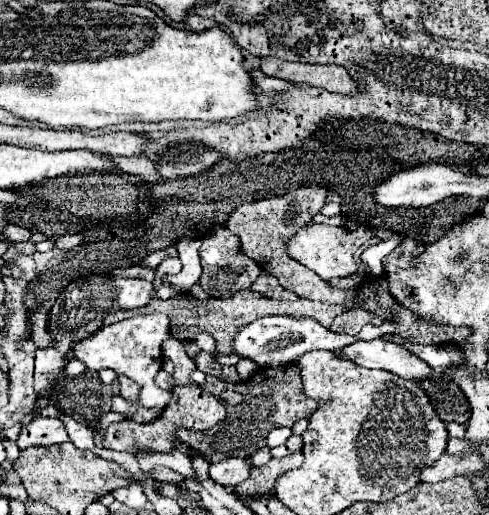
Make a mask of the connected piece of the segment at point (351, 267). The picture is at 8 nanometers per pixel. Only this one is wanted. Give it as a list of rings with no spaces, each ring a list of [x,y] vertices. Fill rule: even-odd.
[[[312,224],[308,228],[302,228],[294,238],[290,238],[288,244],[288,254],[304,264],[306,268],[314,270],[322,280],[332,280],[332,278],[346,278],[356,274],[358,264],[354,260],[354,252],[368,242],[374,236],[372,230],[368,228],[358,228],[358,230],[348,230],[348,228],[338,228],[338,226],[326,226],[326,224]]]

